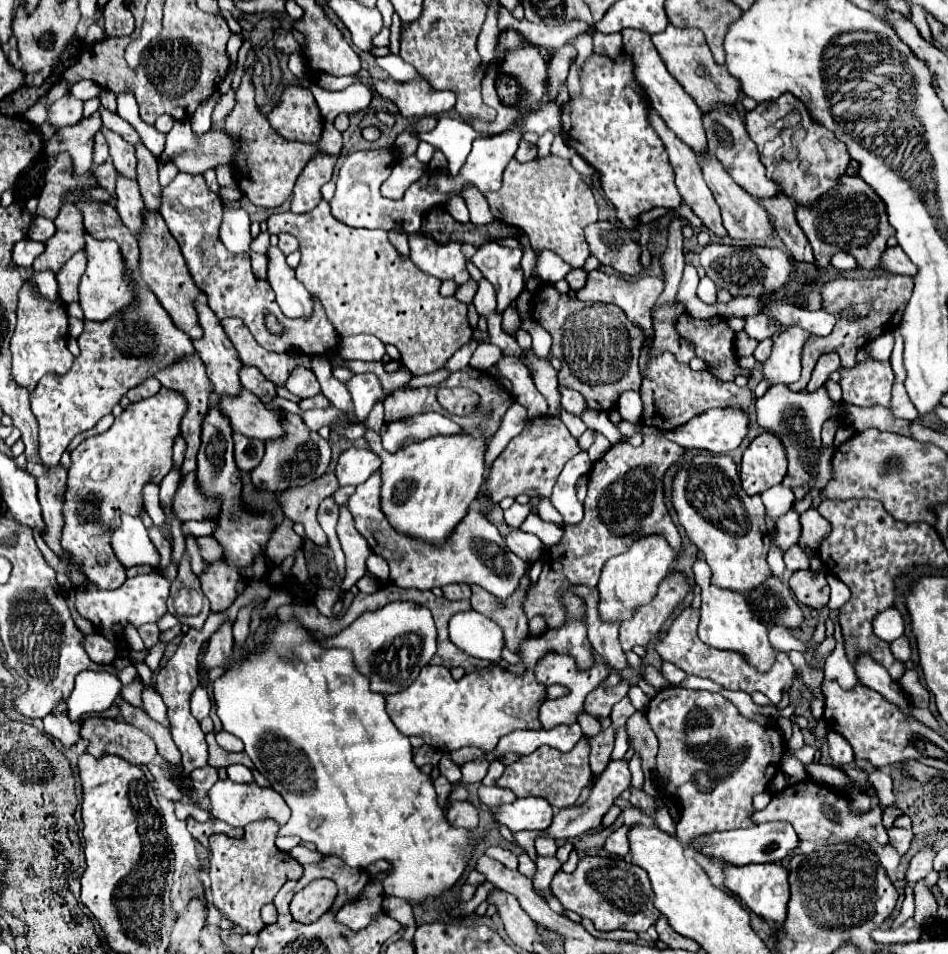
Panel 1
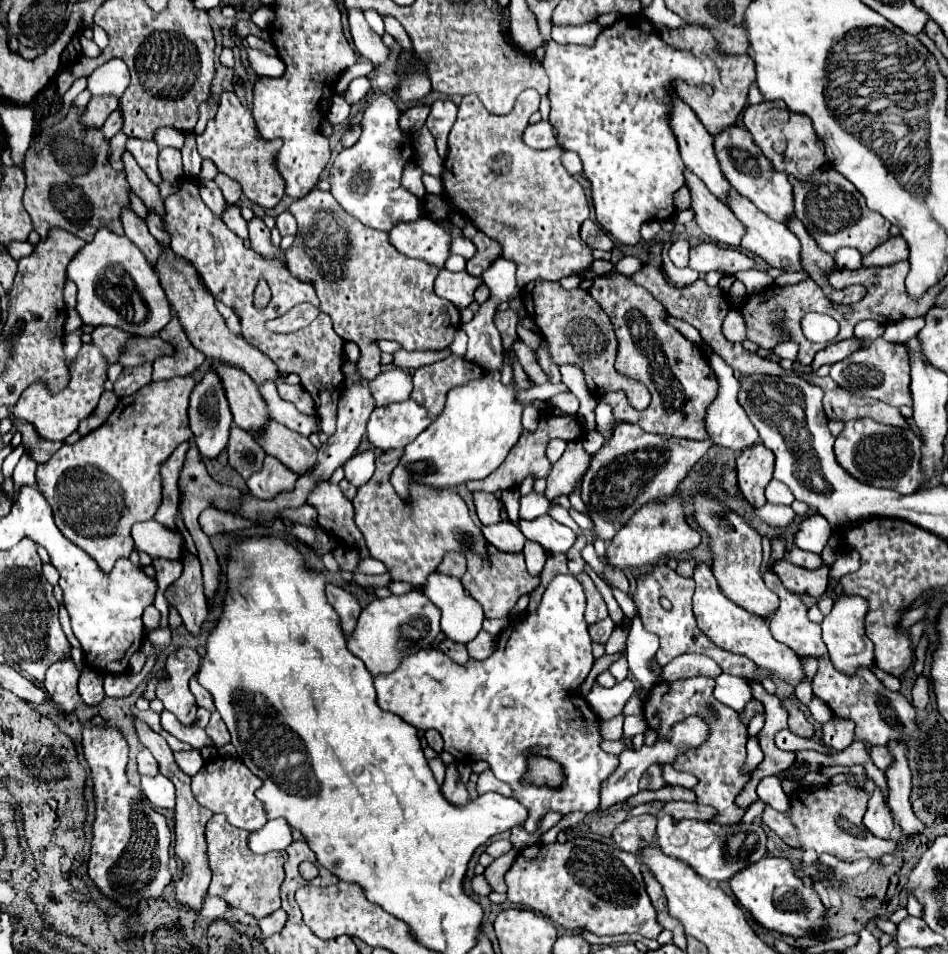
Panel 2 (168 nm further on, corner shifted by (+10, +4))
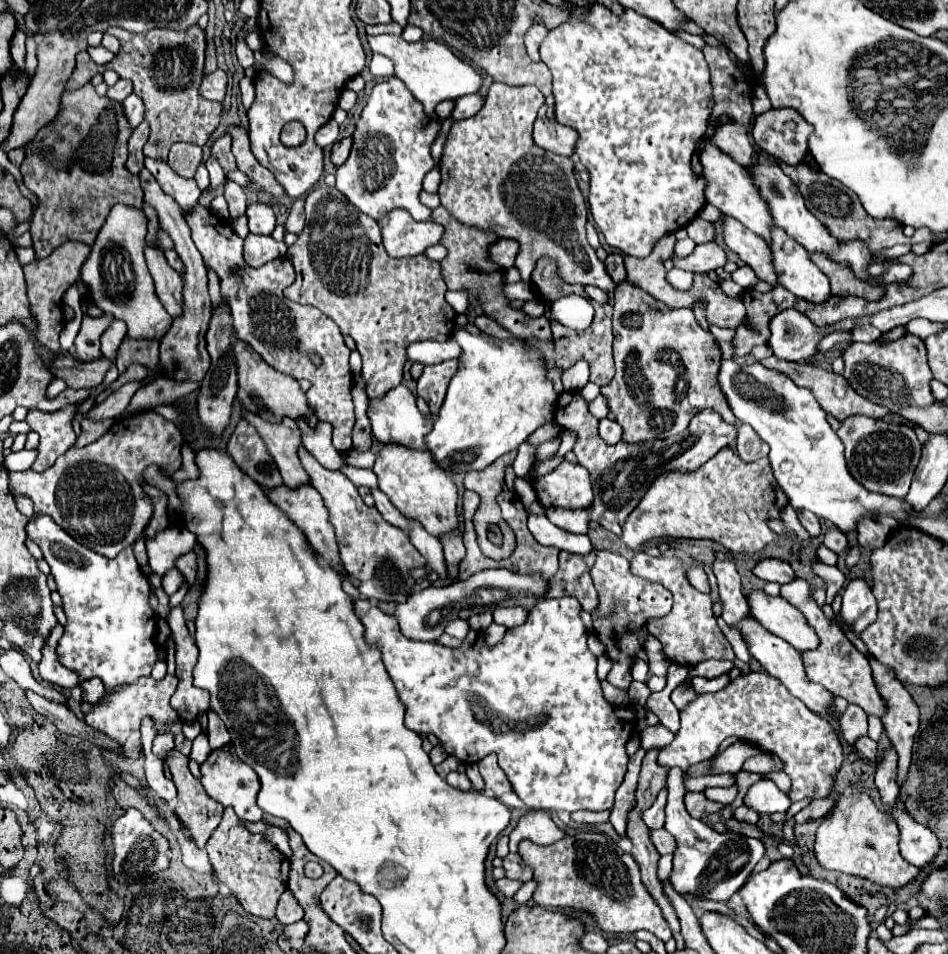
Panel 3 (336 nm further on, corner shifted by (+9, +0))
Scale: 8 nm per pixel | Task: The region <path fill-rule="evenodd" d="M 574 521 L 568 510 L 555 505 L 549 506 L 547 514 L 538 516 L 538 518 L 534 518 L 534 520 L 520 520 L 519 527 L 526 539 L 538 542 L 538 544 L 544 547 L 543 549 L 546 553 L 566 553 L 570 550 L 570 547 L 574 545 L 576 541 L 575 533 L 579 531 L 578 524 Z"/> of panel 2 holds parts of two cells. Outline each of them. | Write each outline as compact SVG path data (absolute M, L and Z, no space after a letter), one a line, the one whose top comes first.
M557 505L549 506L547 515L556 520L556 522L564 524L564 526L568 526L568 528L573 529L575 532L579 531L578 524L574 522L575 520L573 520L572 516L569 514L569 511L565 510L565 508Z
M547 514L534 520L520 520L519 527L526 539L544 547L546 553L566 553L576 541L575 531L556 522Z

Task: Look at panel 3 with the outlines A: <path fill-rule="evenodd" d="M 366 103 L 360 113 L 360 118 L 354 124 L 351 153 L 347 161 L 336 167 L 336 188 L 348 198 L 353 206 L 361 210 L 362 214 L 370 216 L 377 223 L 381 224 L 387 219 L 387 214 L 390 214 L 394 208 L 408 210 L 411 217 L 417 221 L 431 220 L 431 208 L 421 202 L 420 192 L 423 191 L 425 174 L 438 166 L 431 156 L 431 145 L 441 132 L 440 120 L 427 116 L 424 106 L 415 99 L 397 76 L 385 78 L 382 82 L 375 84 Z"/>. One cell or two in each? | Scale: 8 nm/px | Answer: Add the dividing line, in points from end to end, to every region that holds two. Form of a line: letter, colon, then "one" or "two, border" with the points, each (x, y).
A: one

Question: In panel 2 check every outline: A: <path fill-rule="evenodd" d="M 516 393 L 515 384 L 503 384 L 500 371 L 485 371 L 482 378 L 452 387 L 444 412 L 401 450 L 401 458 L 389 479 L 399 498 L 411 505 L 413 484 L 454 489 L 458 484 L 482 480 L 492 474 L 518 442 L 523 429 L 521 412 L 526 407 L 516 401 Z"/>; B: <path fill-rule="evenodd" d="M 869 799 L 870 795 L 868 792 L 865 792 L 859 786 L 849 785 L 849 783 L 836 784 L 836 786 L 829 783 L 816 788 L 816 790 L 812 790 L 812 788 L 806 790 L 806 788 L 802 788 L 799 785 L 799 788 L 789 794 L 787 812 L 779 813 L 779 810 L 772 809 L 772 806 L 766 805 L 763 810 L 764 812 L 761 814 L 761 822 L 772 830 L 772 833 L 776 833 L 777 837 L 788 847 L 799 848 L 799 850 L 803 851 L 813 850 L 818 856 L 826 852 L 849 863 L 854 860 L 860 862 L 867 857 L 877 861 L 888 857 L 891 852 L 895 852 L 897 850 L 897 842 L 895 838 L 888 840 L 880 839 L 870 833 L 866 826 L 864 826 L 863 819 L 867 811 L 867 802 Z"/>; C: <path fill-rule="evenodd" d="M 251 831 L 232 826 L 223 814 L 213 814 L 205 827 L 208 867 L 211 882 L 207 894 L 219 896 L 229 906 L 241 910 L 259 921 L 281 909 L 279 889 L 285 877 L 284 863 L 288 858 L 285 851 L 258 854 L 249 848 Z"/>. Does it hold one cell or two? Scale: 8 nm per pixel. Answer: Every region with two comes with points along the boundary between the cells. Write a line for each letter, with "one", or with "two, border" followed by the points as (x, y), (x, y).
A: one
B: one
C: one

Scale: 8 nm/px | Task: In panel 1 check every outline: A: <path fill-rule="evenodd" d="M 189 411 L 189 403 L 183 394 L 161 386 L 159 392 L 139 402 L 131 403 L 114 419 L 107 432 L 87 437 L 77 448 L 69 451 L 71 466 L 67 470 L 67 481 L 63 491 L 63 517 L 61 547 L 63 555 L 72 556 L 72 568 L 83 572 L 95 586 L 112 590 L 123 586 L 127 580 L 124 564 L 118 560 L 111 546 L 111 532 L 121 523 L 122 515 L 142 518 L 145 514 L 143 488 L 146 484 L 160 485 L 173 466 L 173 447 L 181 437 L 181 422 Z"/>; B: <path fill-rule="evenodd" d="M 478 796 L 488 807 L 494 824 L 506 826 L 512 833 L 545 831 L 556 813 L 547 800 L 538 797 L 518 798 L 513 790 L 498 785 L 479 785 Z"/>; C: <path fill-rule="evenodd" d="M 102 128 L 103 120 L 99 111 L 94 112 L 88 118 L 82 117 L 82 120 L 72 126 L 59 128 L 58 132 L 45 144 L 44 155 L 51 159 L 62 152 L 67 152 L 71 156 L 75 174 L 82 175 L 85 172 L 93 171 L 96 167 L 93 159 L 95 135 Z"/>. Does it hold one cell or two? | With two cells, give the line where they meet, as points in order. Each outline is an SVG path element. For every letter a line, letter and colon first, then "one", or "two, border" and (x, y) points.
A: one
B: two, border (517, 797), (513, 801), (502, 802), (490, 809)
C: one

